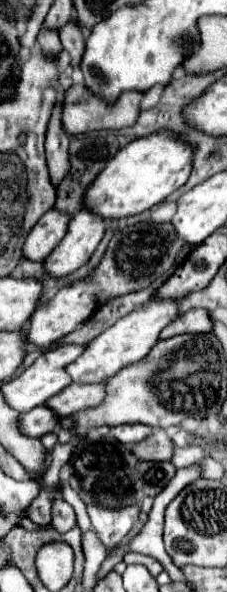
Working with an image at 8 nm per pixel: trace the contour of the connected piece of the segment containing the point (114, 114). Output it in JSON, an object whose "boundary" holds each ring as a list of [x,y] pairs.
{"boundary":[[[71,85],[63,95],[63,111],[61,111],[63,129],[67,135],[81,135],[85,131],[131,127],[131,123],[135,123],[135,119],[139,117],[141,97],[143,95],[139,95],[135,91],[127,91],[127,95],[119,97],[119,103],[115,103],[115,107],[107,107],[107,103],[103,103],[103,99],[101,101],[95,99],[95,95],[91,95],[83,85]]]}

